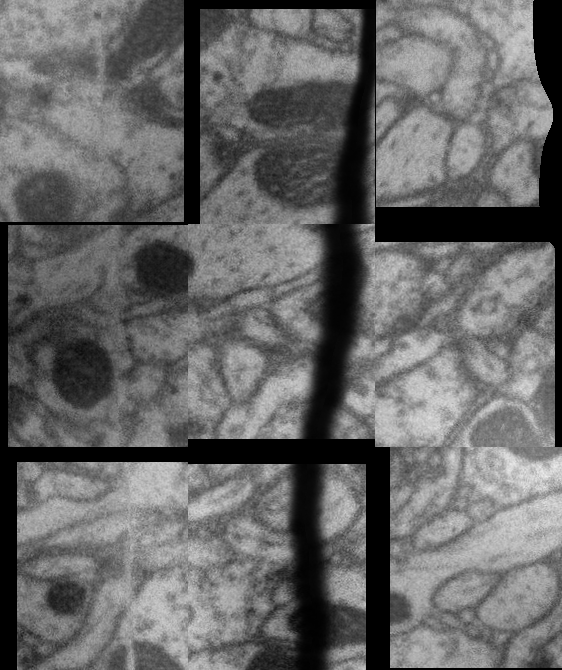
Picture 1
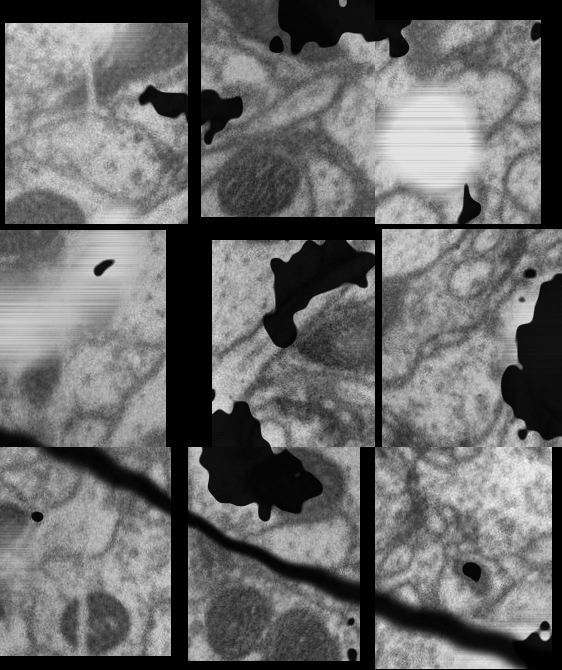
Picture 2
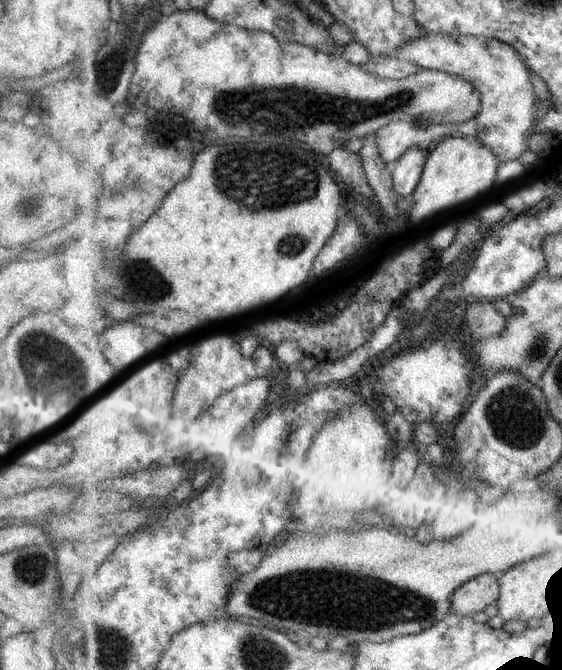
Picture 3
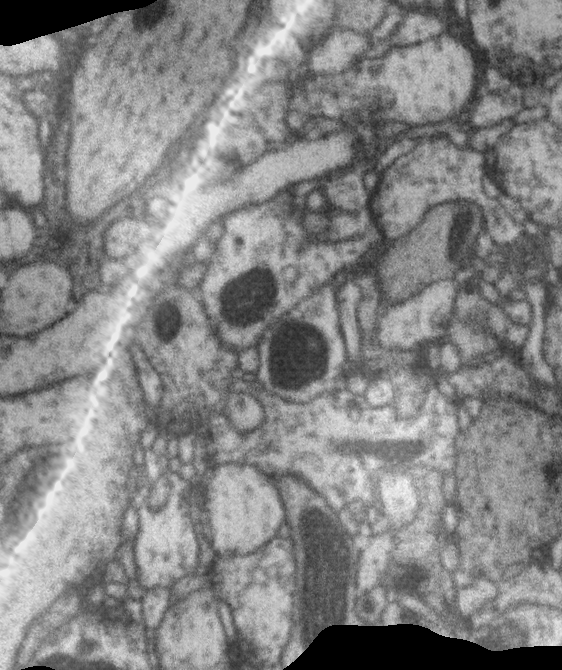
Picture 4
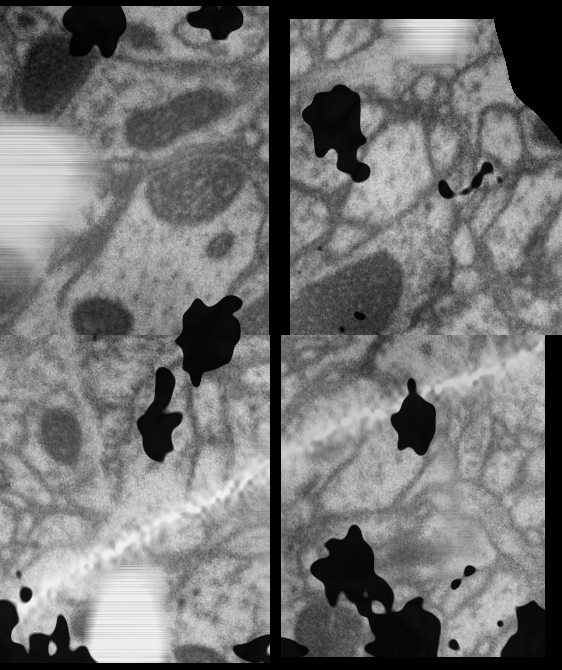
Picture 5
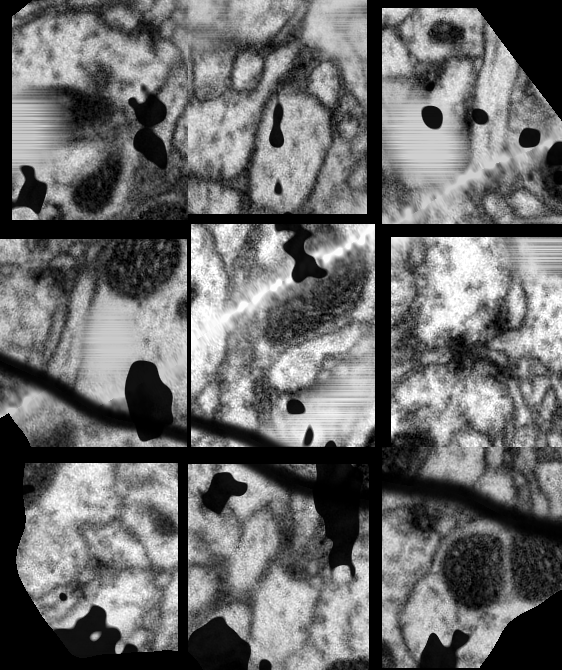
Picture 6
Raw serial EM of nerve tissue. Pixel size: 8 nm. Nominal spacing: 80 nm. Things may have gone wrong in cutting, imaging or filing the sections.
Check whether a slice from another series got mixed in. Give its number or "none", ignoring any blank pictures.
4

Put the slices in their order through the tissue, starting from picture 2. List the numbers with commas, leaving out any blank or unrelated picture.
2, 6, 5, 1, 3

